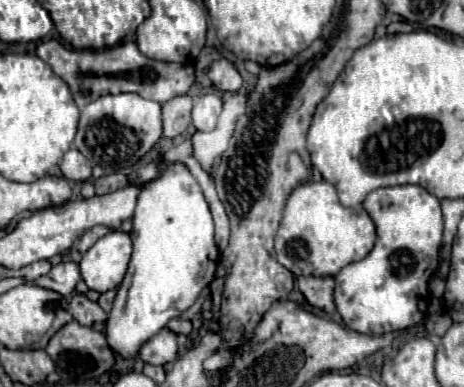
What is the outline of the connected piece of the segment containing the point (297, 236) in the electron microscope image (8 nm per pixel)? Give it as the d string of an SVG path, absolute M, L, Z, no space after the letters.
M307 182L291 192L275 236L277 260L295 276L335 276L343 266L363 260L375 246L375 224L365 208L347 208L339 202L333 184Z

